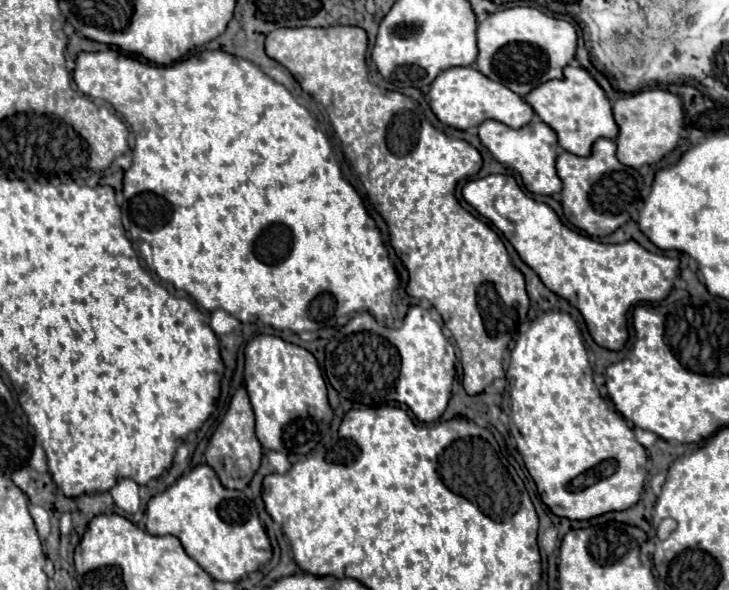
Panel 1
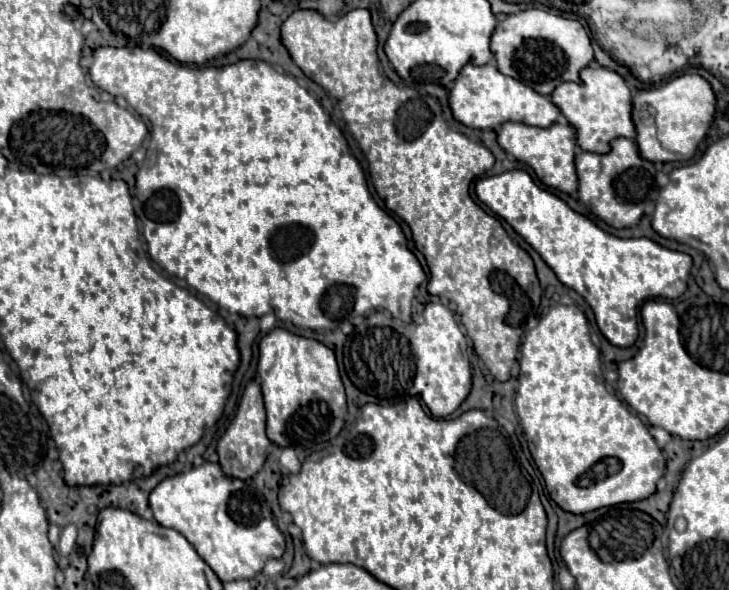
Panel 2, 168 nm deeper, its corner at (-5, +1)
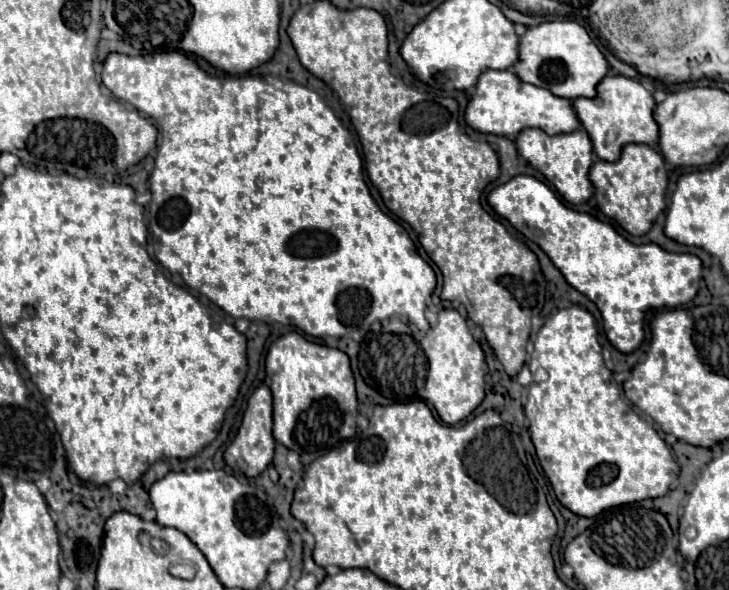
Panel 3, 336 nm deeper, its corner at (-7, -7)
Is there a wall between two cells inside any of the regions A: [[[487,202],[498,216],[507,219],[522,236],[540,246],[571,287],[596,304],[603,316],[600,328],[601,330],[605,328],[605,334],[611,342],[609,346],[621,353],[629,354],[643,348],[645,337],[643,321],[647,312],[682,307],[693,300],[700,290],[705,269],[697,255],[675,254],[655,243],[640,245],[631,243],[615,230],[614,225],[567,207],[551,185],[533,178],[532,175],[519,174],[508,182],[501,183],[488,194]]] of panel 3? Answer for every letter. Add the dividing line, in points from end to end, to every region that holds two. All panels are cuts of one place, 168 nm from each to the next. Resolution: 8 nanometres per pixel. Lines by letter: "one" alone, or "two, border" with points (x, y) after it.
A: one

